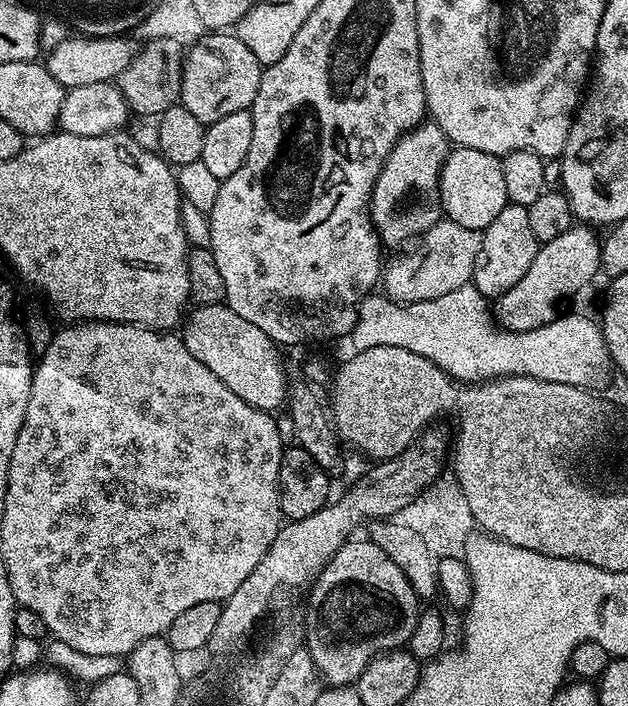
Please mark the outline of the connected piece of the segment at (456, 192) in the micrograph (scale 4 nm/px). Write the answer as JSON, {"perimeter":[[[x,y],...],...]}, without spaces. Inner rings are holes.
{"perimeter":[[[459,146],[449,151],[440,171],[440,210],[447,219],[466,226],[466,230],[483,233],[498,213],[508,205],[506,181],[502,175],[501,157],[486,154],[486,150],[470,150]]]}

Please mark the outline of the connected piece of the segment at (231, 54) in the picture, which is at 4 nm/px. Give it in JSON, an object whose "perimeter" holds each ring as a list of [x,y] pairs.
{"perimeter":[[[212,30],[204,36],[192,49],[187,49],[184,58],[184,70],[180,78],[179,103],[184,105],[198,122],[210,125],[218,122],[218,118],[226,118],[226,114],[234,114],[234,110],[251,109],[254,98],[258,94],[262,66],[258,58],[238,37],[228,30]]]}

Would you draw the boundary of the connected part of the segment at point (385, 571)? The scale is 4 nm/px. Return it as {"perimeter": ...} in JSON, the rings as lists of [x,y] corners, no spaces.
{"perimeter":[[[369,538],[356,539],[347,540],[321,570],[306,596],[308,613],[302,616],[303,643],[313,658],[319,679],[334,688],[355,685],[356,679],[362,674],[362,670],[366,670],[370,661],[384,652],[403,649],[411,638],[422,611],[416,592],[397,563]]]}

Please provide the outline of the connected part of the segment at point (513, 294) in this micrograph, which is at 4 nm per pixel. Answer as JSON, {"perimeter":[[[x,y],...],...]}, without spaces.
{"perimeter":[[[573,226],[558,238],[540,245],[538,254],[534,254],[534,262],[525,276],[506,294],[495,297],[494,316],[499,327],[505,332],[525,332],[538,330],[538,326],[546,326],[546,322],[555,320],[561,315],[560,303],[576,296],[592,279],[600,267],[601,241],[591,227]]]}

